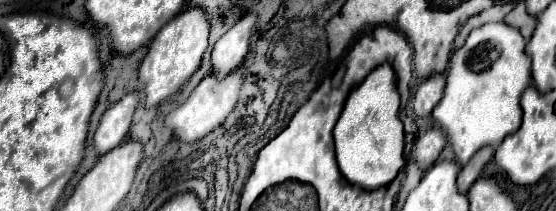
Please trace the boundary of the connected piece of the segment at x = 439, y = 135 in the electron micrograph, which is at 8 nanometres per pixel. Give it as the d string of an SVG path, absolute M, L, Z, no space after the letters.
M434 126L426 134L422 134L414 144L414 160L416 160L416 164L422 170L428 170L438 160L440 152L444 148L444 142L446 142L446 136L438 126Z

